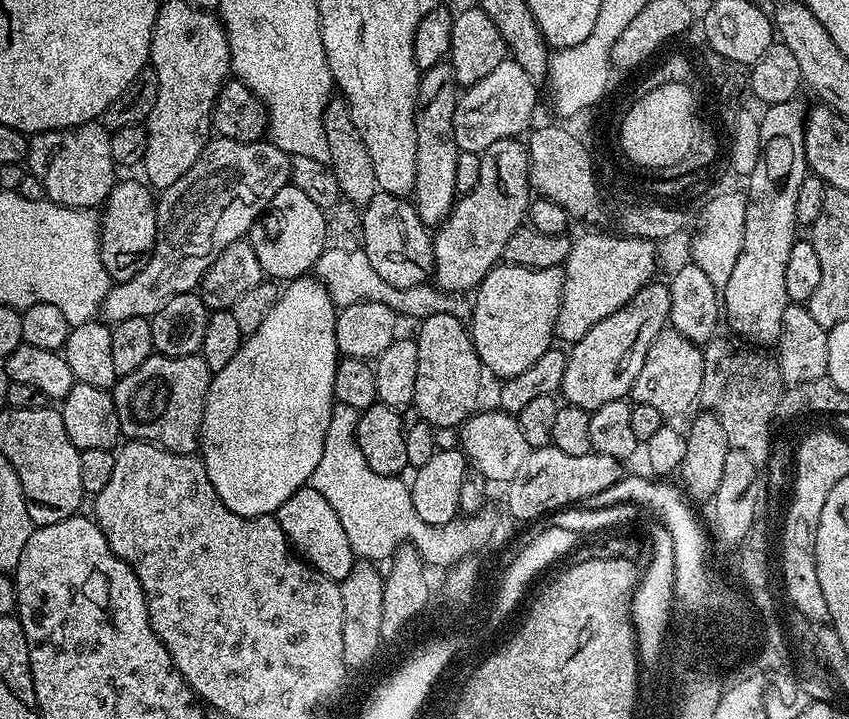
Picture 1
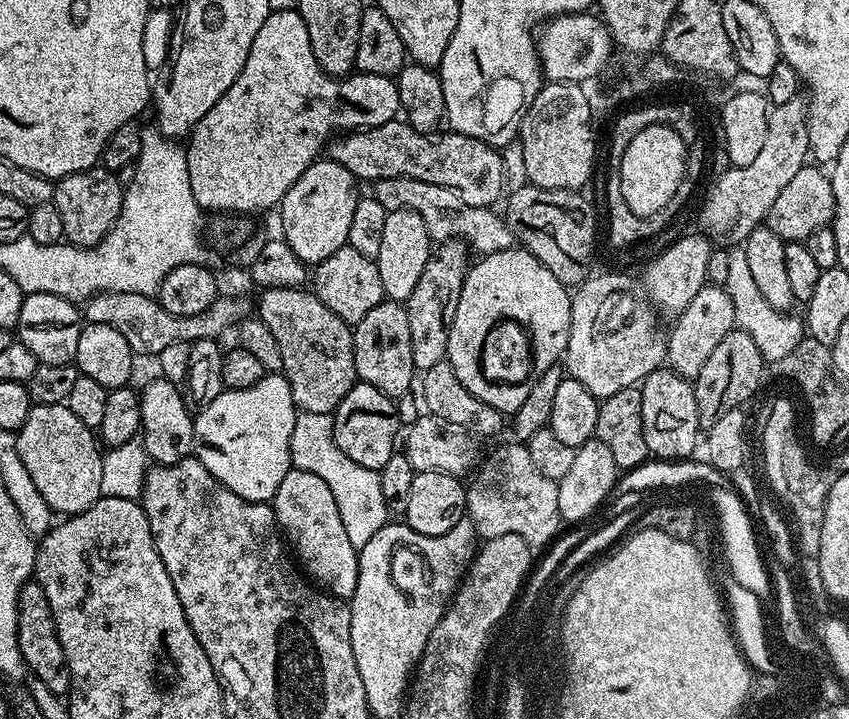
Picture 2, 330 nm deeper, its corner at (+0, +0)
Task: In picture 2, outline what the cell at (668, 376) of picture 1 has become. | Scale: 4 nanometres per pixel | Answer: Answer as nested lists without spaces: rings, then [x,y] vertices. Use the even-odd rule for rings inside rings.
[[[705,284],[698,294],[694,294],[690,306],[682,310],[679,316],[671,321],[672,329],[667,329],[667,367],[695,381],[697,374],[706,366],[710,354],[718,347],[718,342],[726,338],[736,327],[734,318],[734,302],[730,302],[730,294],[719,284]]]

